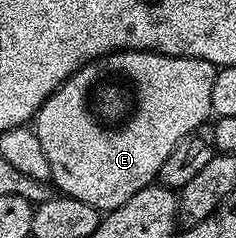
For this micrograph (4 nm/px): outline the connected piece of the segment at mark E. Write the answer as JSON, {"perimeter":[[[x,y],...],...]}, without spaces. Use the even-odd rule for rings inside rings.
{"perimeter":[[[120,50],[116,54],[108,54],[105,58],[98,58],[95,62],[89,62],[66,79],[64,85],[56,88],[48,96],[48,100],[43,104],[33,119],[32,128],[40,140],[40,145],[44,148],[44,156],[48,156],[52,182],[55,187],[59,186],[61,193],[68,198],[84,200],[84,204],[92,204],[99,212],[109,212],[120,208],[136,192],[140,192],[145,186],[151,185],[157,179],[160,168],[164,168],[164,160],[168,160],[168,155],[184,136],[188,136],[193,130],[207,121],[206,117],[212,114],[212,84],[216,80],[219,67],[213,66],[208,60],[203,58],[177,58],[167,54],[153,54],[151,50]]]}

